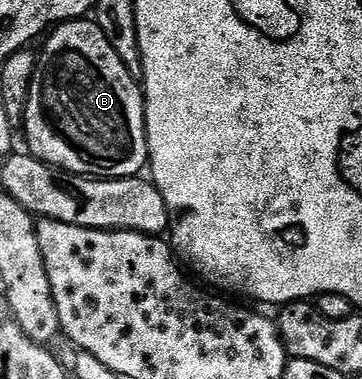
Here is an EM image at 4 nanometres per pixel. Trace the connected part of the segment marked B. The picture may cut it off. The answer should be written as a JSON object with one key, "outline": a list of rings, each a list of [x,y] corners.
{"outline":[[[91,18],[70,19],[67,23],[53,26],[43,43],[24,106],[22,134],[28,142],[27,154],[71,175],[91,175],[97,179],[139,176],[148,161],[148,138],[144,136],[144,93],[138,79],[127,71],[105,33]]]}

